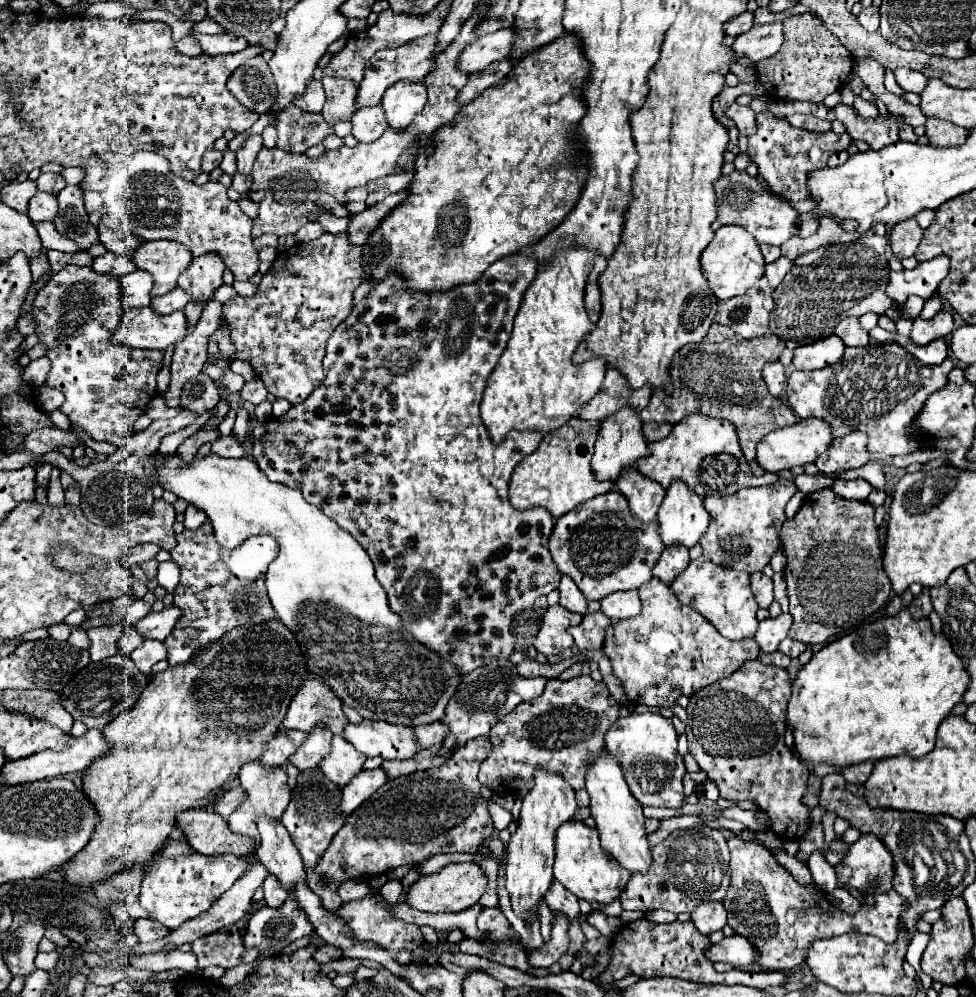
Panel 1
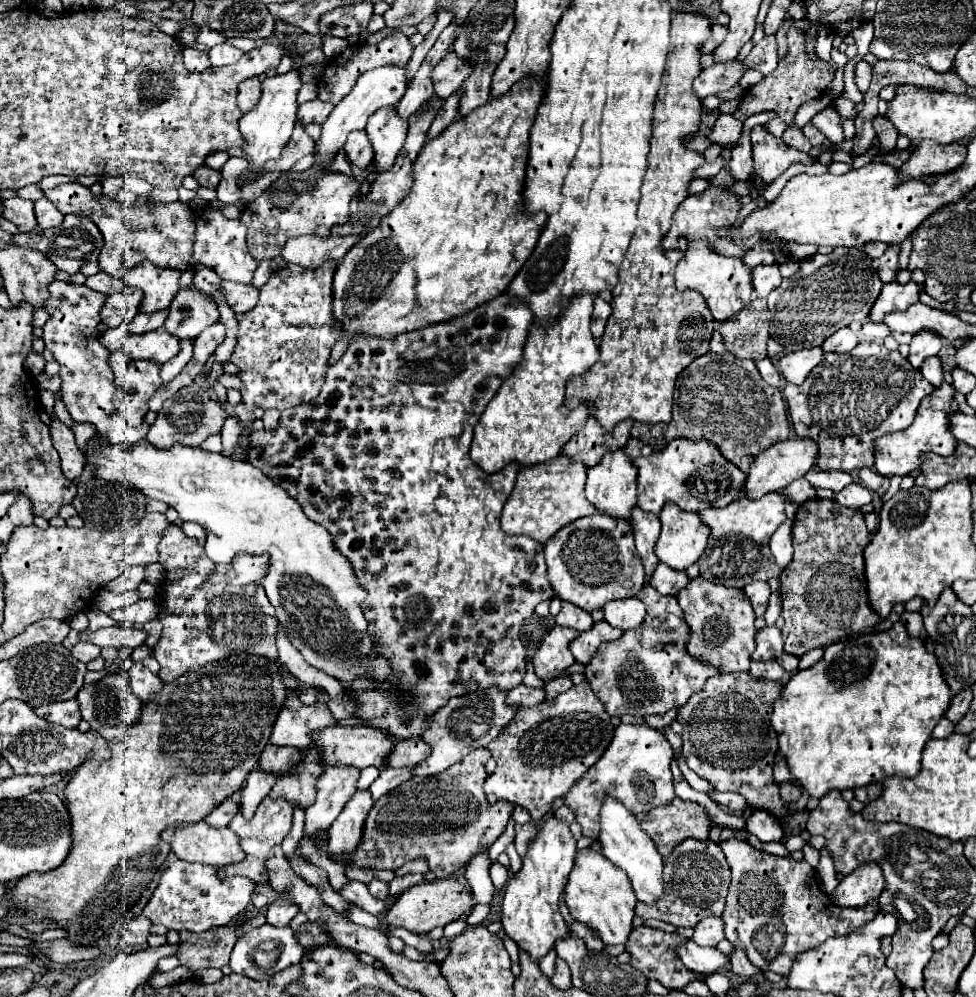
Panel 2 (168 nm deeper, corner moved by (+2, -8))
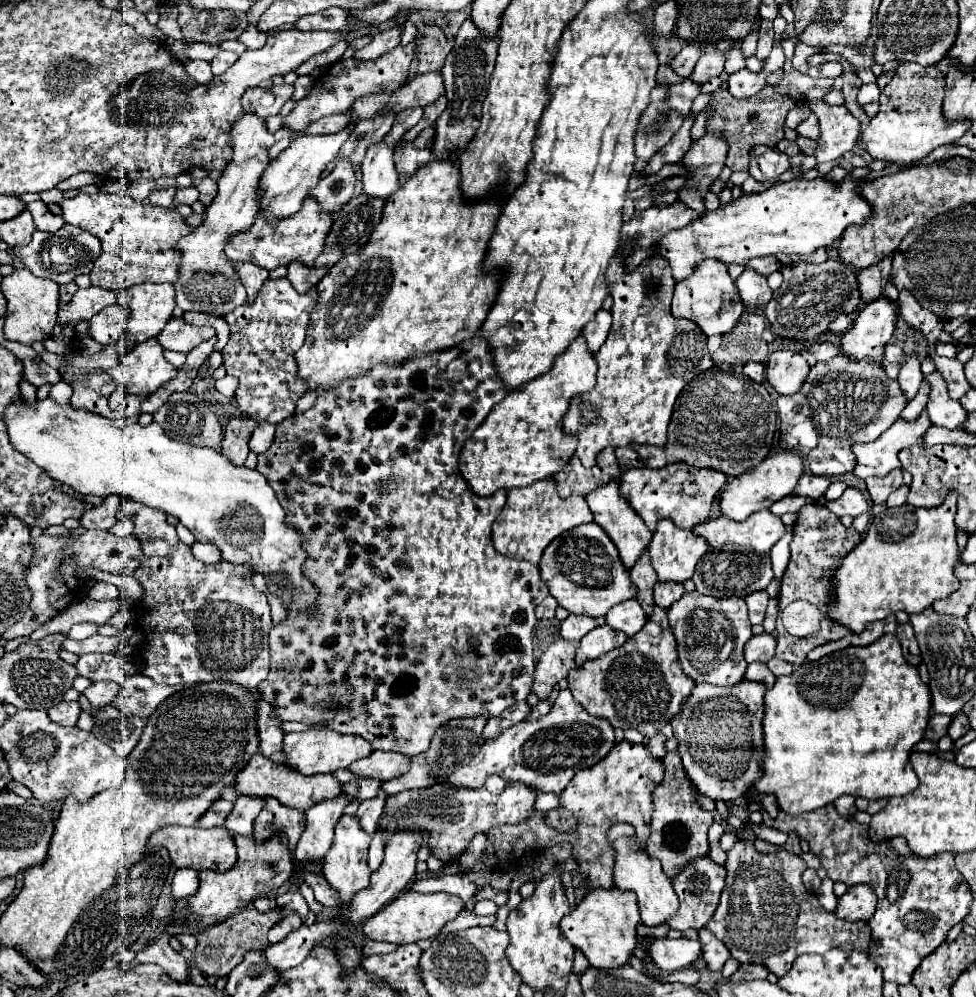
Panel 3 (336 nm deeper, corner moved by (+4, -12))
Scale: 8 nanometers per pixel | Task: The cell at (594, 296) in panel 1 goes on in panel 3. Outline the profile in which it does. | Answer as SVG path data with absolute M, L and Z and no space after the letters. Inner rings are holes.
M598 309L594 319L584 327L582 335L586 339L586 345L588 345L588 351L594 355L600 345L606 341L608 337L608 331L610 331L610 325L612 325L612 317L610 317L610 311L604 311L604 309Z

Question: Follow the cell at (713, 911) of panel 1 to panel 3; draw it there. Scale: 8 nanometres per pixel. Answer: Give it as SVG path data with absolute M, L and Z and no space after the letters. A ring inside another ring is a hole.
M700 929L700 945L702 945L702 959L710 971L722 971L724 963L730 959L730 951L722 941L714 937L708 929Z

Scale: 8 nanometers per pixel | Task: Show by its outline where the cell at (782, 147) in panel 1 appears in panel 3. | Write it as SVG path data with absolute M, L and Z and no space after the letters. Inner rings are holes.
M760 145L750 153L750 175L756 181L778 179L788 167L790 167L788 157L784 157L784 153L776 151L774 147Z

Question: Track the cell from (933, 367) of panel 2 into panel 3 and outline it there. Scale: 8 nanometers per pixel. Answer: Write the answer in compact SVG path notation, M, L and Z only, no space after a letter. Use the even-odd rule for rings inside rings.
M923 380L921 383L921 388L918 391L918 395L904 407L904 411L900 413L900 417L902 419L906 419L906 421L912 421L912 419L918 419L920 417L920 413L924 411L924 405L928 403L930 393L930 385L926 380Z

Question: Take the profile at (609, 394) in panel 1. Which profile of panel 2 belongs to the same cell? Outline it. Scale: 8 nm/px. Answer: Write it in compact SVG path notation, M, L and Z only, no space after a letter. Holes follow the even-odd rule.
M594 415L588 417L582 431L578 431L562 449L562 455L582 461L584 465L596 465L604 453L620 449L630 439L630 429L634 421L620 421L612 431L606 431Z

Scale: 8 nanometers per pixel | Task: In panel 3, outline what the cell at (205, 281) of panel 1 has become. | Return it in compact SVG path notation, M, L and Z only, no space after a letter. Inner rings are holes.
M172 319L164 327L164 333L160 333L158 343L164 349L188 353L194 347L198 347L202 341L208 341L210 337L214 337L212 327L194 327L194 325L186 323L184 319Z

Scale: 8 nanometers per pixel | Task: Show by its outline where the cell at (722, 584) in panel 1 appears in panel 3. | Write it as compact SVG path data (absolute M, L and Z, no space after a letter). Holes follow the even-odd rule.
M692 591L668 609L668 621L678 643L678 661L684 673L694 683L732 687L744 677L748 663L744 661L742 649L746 641L752 637L752 625L748 621L748 609L744 599L716 599Z

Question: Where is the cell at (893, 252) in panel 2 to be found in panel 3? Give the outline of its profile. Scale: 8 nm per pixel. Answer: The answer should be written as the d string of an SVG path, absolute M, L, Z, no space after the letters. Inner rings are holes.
M868 267L864 271L858 273L858 289L860 289L860 297L862 301L870 303L876 301L882 293L882 277L878 267Z

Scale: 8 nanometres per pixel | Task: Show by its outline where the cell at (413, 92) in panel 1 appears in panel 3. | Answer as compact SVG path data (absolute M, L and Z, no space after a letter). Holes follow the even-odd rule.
M382 141L366 151L362 161L362 191L372 199L390 199L398 187L400 177L394 167L394 147L386 147Z

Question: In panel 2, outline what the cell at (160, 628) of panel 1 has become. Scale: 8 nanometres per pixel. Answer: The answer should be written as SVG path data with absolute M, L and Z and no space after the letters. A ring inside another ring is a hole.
M114 625L114 627L108 627L108 629L98 629L94 633L88 633L88 631L82 631L82 641L90 641L98 647L136 647L136 645L142 645L146 639L148 639L148 633L144 629L136 629L136 627L120 627L120 625Z

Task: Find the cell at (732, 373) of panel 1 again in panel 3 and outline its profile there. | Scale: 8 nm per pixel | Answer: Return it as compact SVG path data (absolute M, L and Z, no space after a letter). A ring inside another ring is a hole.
M712 367L692 379L678 395L668 427L668 443L664 445L664 461L668 461L668 465L684 463L698 469L716 469L728 477L738 477L750 469L756 469L768 457L776 433L776 419L778 415L772 397L764 385L756 385L754 381L748 381L748 377L736 375L730 369Z

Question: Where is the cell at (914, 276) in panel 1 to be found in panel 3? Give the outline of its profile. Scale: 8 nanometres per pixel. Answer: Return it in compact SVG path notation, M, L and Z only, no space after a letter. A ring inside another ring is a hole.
M880 297L868 305L864 305L858 311L858 317L854 319L852 327L840 335L840 353L854 361L868 359L868 361L882 365L884 363L884 347L894 333L894 323L896 323L896 305L892 301L888 301L886 297Z

